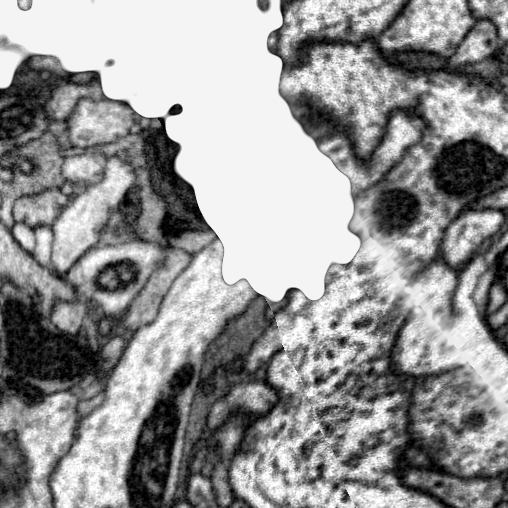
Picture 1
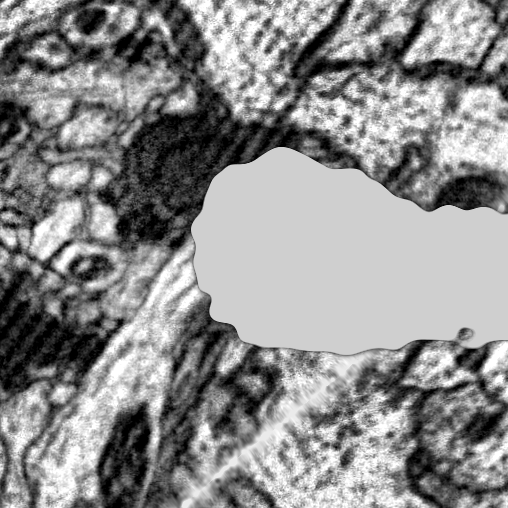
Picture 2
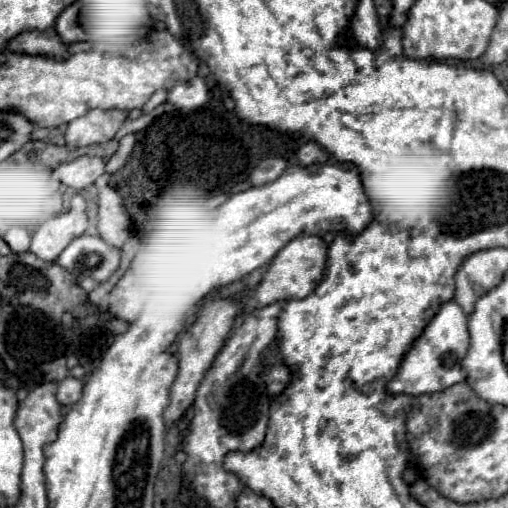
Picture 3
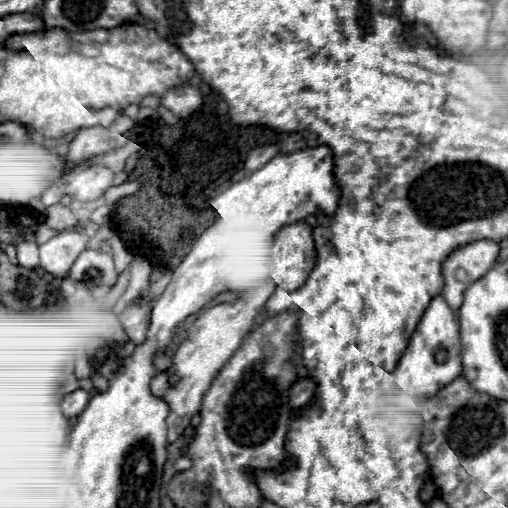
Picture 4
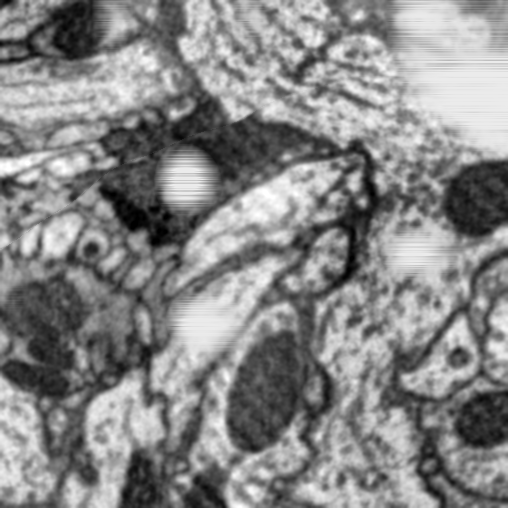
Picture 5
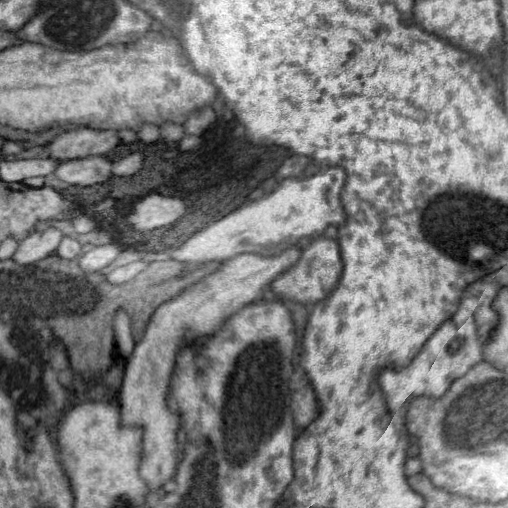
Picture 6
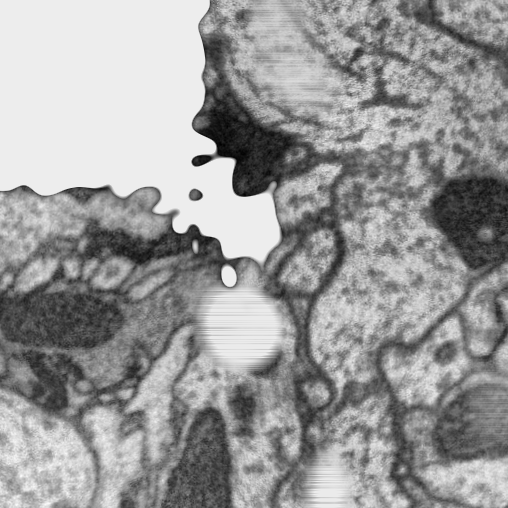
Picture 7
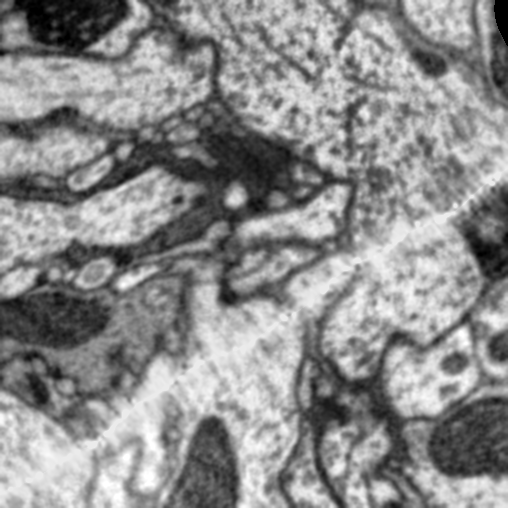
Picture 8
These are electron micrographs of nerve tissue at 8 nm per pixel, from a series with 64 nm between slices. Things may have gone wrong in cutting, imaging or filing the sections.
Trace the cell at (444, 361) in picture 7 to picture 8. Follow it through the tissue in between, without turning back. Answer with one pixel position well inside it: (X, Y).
(416, 384)

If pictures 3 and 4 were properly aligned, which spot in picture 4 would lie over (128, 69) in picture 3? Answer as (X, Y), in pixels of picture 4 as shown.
(118, 64)

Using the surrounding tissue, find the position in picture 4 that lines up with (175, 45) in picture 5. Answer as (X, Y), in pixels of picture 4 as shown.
(176, 38)

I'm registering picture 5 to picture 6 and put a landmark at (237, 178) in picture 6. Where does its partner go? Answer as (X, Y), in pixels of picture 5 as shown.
(248, 157)

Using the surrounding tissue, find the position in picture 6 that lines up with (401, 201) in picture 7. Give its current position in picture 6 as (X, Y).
(397, 215)

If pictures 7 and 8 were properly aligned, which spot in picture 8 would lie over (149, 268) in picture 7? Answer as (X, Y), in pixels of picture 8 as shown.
(128, 266)

